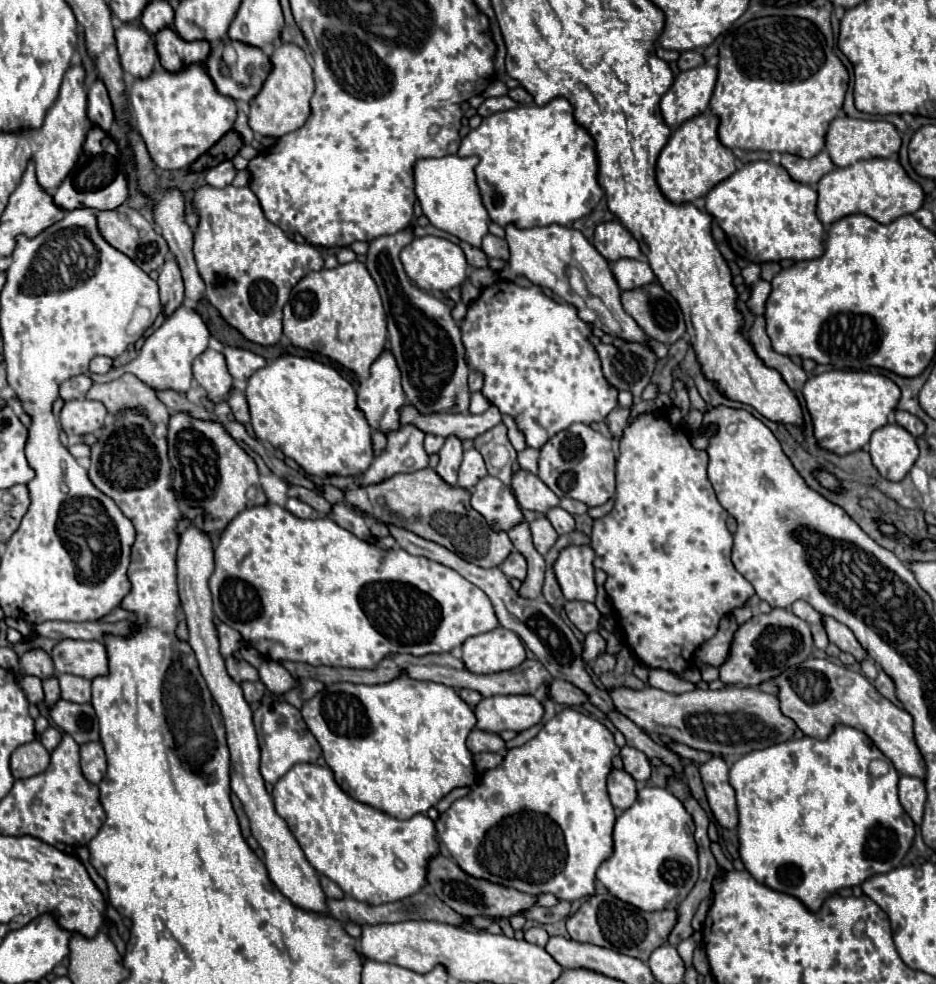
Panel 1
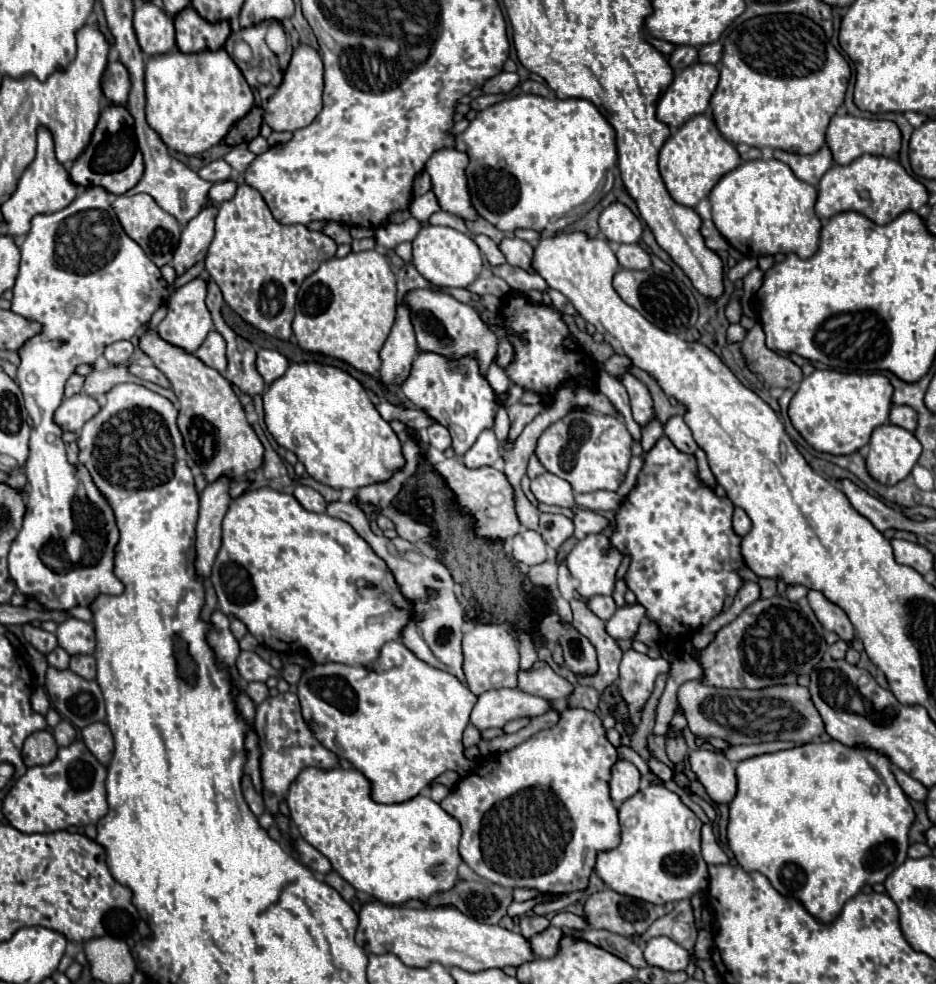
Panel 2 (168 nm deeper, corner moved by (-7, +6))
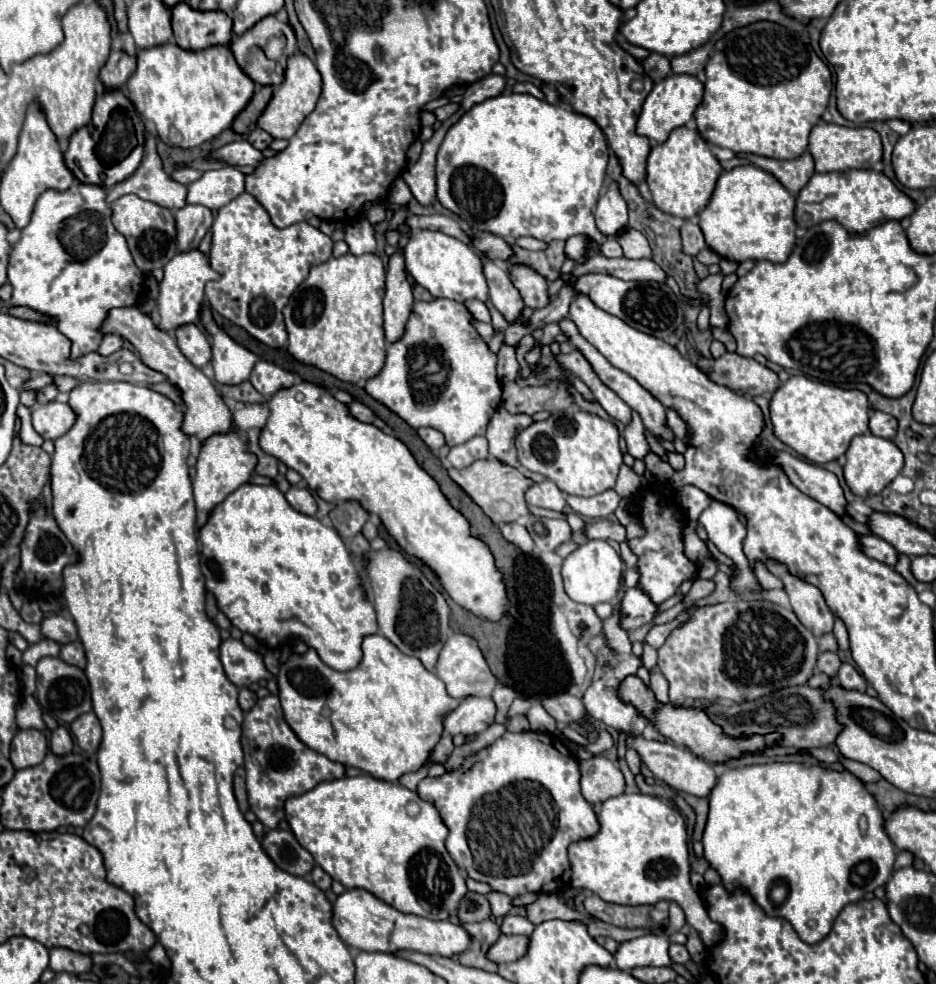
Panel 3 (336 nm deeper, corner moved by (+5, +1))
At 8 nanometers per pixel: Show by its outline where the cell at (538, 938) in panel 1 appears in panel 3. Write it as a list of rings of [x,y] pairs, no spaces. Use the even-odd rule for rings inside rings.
[[[506,915],[502,921],[502,933],[516,933],[516,935],[532,935],[534,925],[520,915]]]

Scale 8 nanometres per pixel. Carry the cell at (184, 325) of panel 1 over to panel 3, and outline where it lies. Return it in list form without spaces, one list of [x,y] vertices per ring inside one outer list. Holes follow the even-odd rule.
[[[198,249],[190,251],[190,253],[176,253],[164,267],[164,279],[160,283],[160,295],[156,299],[156,307],[158,307],[158,329],[166,331],[166,333],[174,333],[176,329],[184,327],[184,325],[192,325],[198,321],[200,315],[200,303],[204,299],[204,285],[212,279],[218,279],[220,275],[216,275],[216,271],[212,271],[208,257],[204,253],[200,253]]]

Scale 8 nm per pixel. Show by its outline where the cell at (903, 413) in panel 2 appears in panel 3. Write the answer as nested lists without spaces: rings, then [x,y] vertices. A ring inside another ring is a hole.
[[[874,411],[870,415],[870,431],[878,437],[884,437],[884,439],[892,439],[896,435],[896,429],[898,429],[898,421],[884,413],[884,411]]]

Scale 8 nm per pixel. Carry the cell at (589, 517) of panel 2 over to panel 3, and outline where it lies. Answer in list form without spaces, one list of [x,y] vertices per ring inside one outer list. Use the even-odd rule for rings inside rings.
[[[598,519],[592,523],[584,523],[584,535],[588,541],[592,539],[614,539],[614,541],[624,541],[626,531],[620,523],[610,523],[606,519]]]

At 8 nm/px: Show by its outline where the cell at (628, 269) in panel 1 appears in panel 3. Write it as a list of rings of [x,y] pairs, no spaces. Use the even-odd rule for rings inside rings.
[[[608,237],[604,243],[602,243],[602,255],[604,257],[622,257],[622,247],[620,247],[620,243],[616,241],[616,239],[612,239],[612,237]]]

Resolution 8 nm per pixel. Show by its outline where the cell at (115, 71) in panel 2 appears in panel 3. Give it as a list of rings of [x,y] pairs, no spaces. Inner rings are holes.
[[[112,51],[106,65],[100,71],[100,81],[108,91],[120,89],[134,69],[136,69],[134,57],[130,57],[126,51]]]

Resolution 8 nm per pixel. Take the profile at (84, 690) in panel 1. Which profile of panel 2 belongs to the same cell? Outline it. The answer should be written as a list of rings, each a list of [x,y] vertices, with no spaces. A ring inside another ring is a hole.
[[[74,654],[70,656],[70,670],[86,680],[96,678],[96,660],[92,654]]]

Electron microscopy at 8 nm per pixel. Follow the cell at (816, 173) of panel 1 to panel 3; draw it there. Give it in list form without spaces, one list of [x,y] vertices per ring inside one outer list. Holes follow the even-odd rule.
[[[804,153],[796,159],[790,161],[778,161],[778,159],[770,159],[770,157],[760,157],[754,154],[737,154],[741,158],[750,159],[750,163],[754,163],[756,167],[776,175],[776,179],[788,189],[792,191],[792,195],[798,195],[798,191],[810,181],[810,177],[814,175],[814,157],[810,153]]]

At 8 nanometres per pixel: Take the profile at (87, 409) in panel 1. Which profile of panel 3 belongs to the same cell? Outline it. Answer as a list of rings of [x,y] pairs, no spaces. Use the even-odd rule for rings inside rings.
[[[52,401],[32,409],[32,425],[44,439],[58,439],[76,423],[76,413],[68,403]]]

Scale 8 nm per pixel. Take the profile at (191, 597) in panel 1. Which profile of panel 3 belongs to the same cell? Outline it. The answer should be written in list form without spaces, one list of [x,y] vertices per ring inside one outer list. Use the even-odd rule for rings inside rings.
[[[236,429],[226,435],[212,435],[204,441],[196,463],[196,477],[192,481],[194,501],[196,501],[196,529],[204,527],[214,507],[222,503],[228,497],[228,493],[236,491],[240,485],[248,481],[254,465],[256,465],[256,457],[244,449],[244,443],[240,441]]]

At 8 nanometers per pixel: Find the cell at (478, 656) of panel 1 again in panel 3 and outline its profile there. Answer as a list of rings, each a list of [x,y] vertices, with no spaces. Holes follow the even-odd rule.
[[[454,633],[444,649],[440,651],[438,663],[436,663],[436,675],[446,683],[448,695],[454,699],[464,699],[470,695],[478,695],[478,697],[490,697],[494,687],[498,685],[498,677],[490,671],[478,643],[474,637],[464,635],[464,633]]]

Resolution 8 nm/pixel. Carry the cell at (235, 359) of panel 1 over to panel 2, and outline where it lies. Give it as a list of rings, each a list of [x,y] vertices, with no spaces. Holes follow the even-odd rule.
[[[260,350],[256,366],[258,366],[258,372],[262,374],[264,382],[270,386],[276,378],[284,376],[284,372],[288,370],[290,362],[276,350]]]

